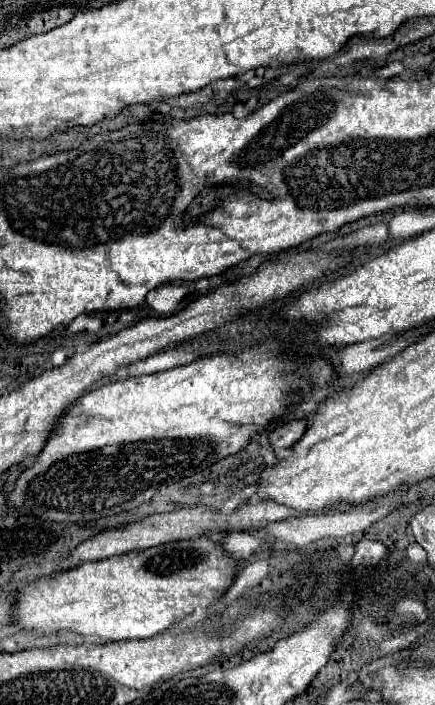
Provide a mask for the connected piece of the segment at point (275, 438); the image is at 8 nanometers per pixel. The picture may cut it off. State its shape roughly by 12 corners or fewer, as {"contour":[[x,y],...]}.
{"contour":[[305,419],[283,421],[271,431],[275,449],[289,449],[303,437]]}

